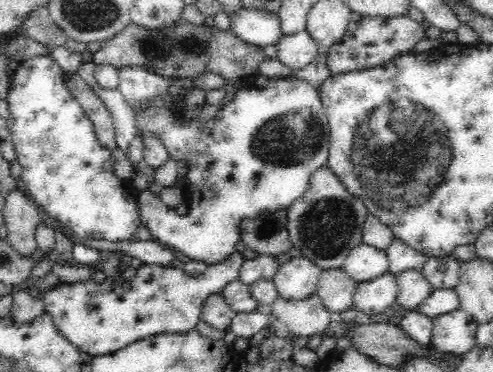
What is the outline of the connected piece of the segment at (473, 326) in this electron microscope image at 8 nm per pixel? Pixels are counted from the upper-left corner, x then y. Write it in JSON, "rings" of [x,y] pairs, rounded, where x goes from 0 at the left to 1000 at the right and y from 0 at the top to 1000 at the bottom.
{"rings":[[[929,831],[878,858],[874,922],[901,952],[945,952],[966,927],[968,866],[949,839]]]}

